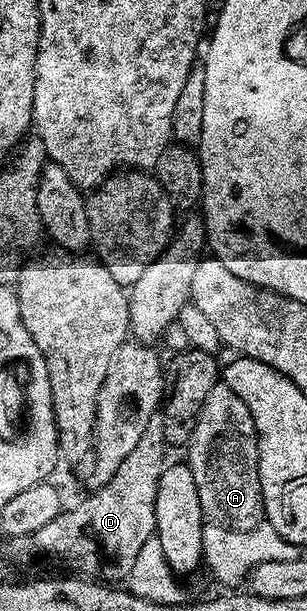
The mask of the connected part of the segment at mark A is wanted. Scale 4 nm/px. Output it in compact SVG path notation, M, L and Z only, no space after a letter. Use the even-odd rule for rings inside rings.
M220 378L207 397L190 435L187 451L200 487L204 518L231 530L250 528L262 518L259 430L245 398Z

